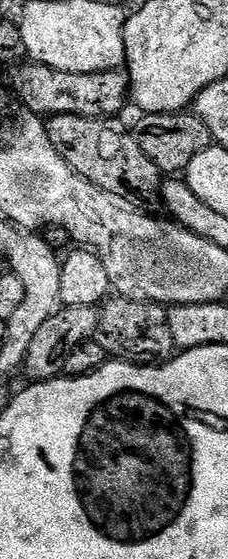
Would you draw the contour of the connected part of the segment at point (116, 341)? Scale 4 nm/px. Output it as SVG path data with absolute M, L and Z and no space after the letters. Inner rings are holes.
M122 297L108 298L102 304L99 313L97 342L107 350L108 356L119 361L134 361L140 365L155 365L160 361L166 361L172 358L177 351L173 341L173 333L169 333L167 312L168 308L162 303L146 303L145 301L133 301Z

